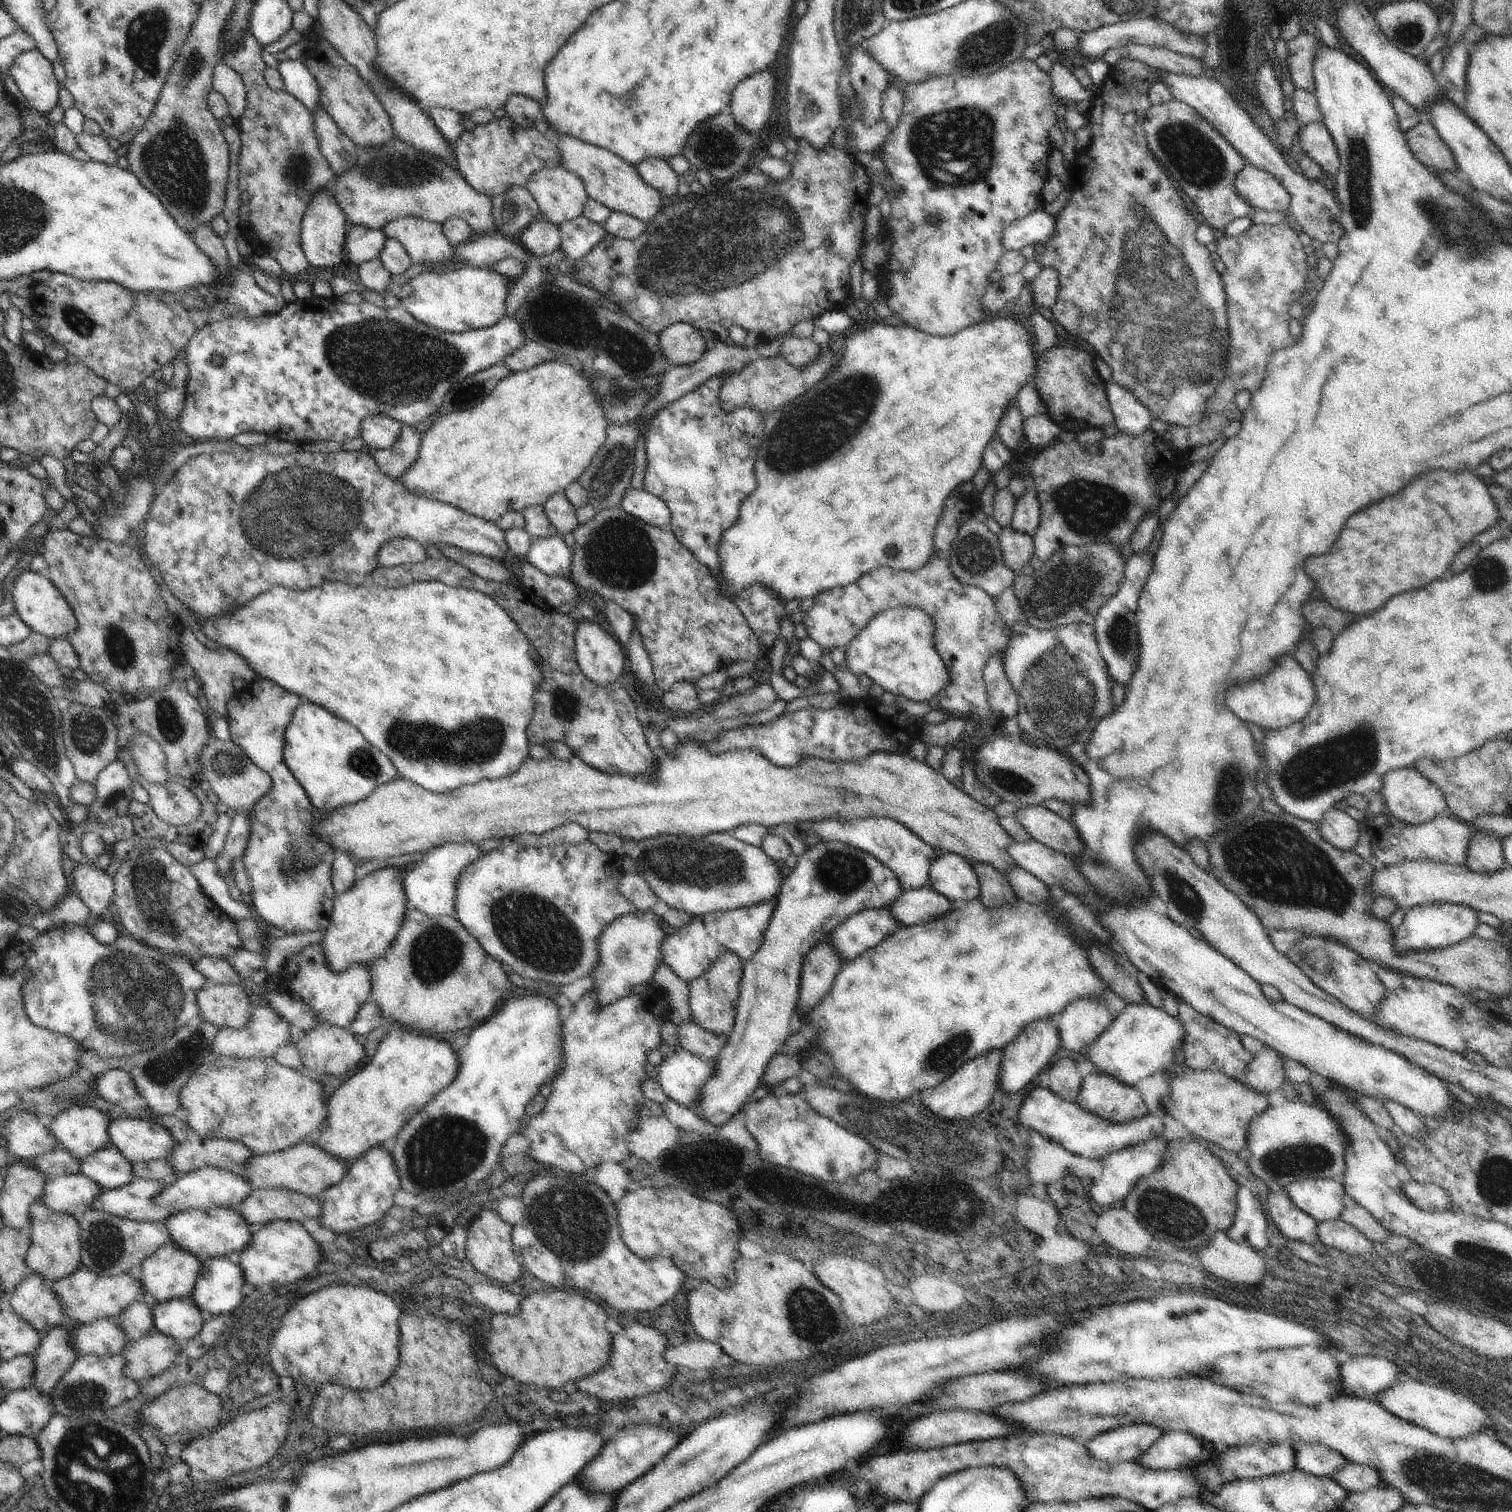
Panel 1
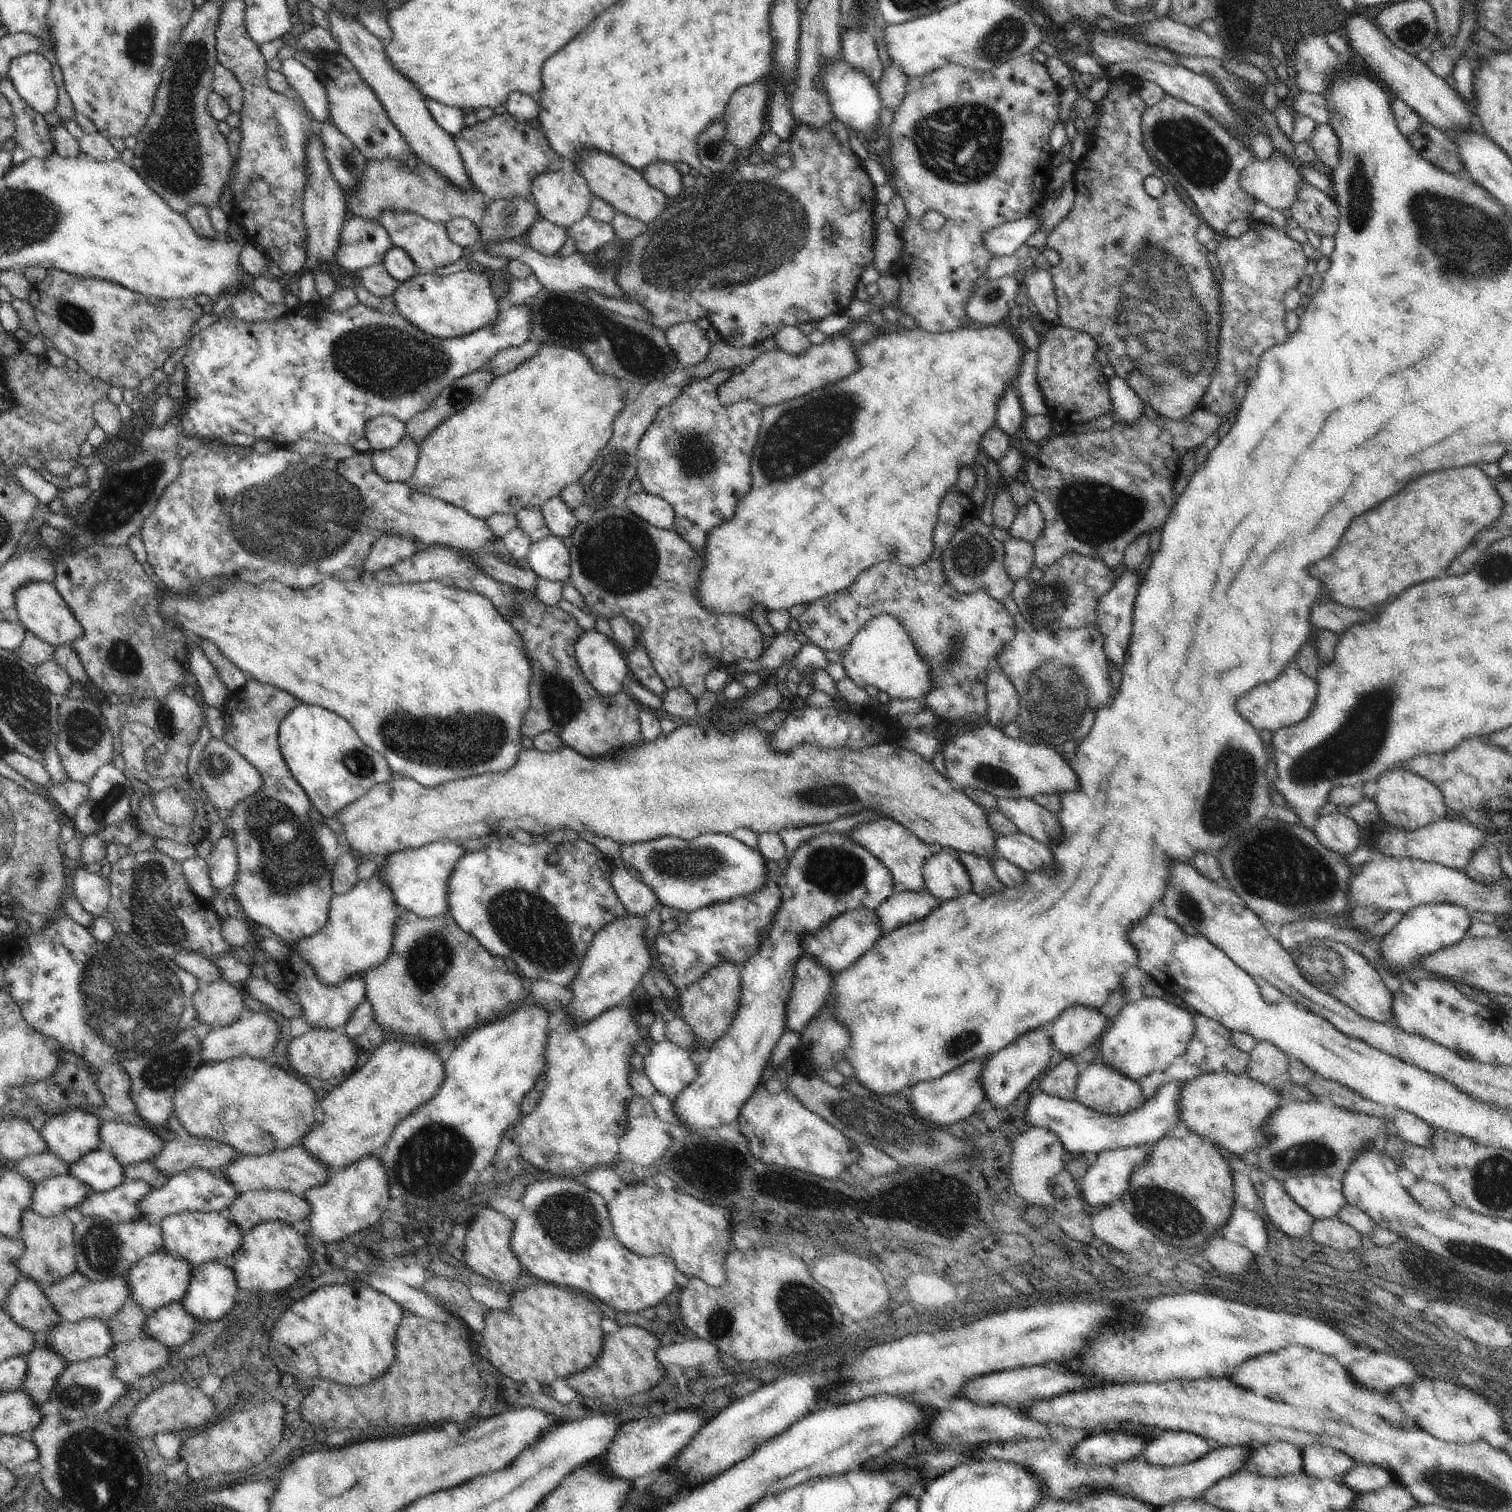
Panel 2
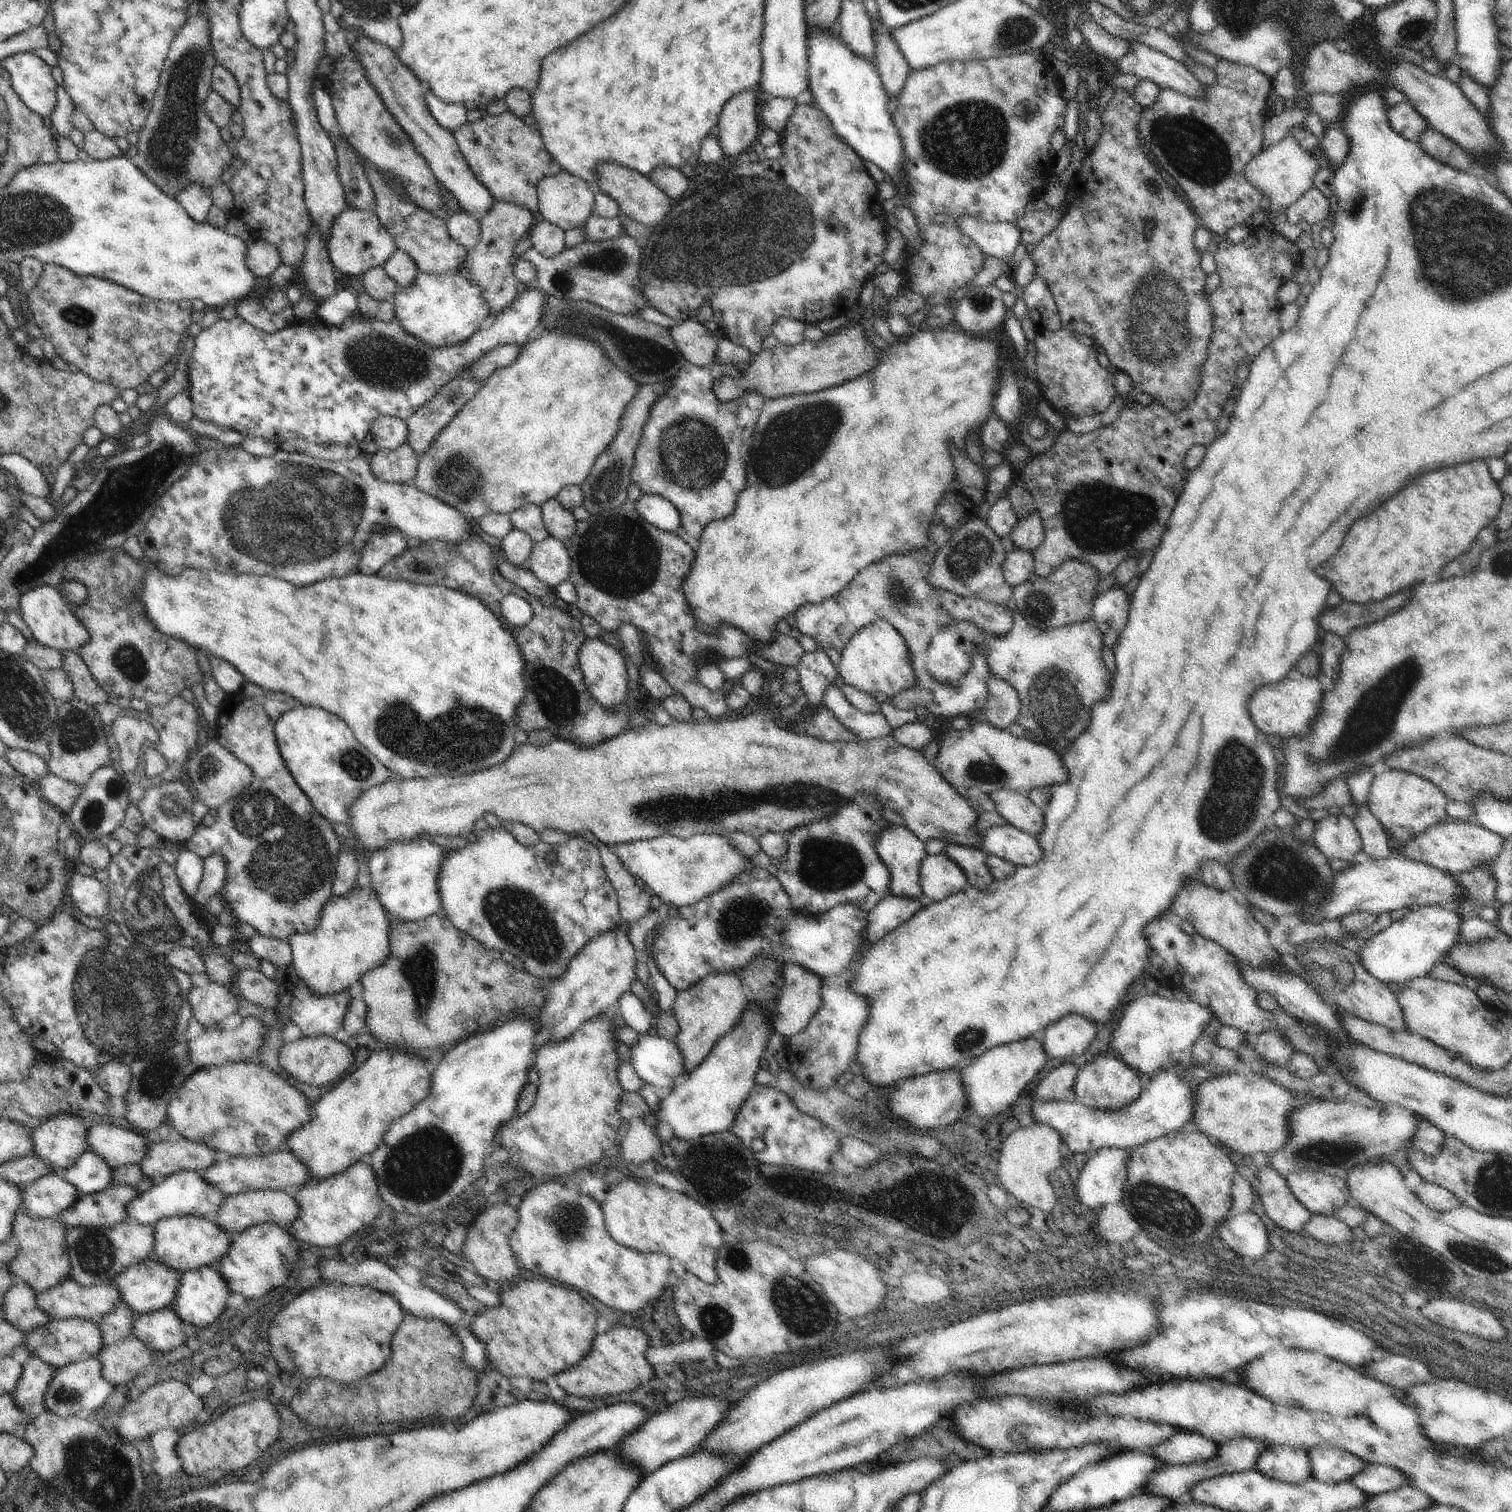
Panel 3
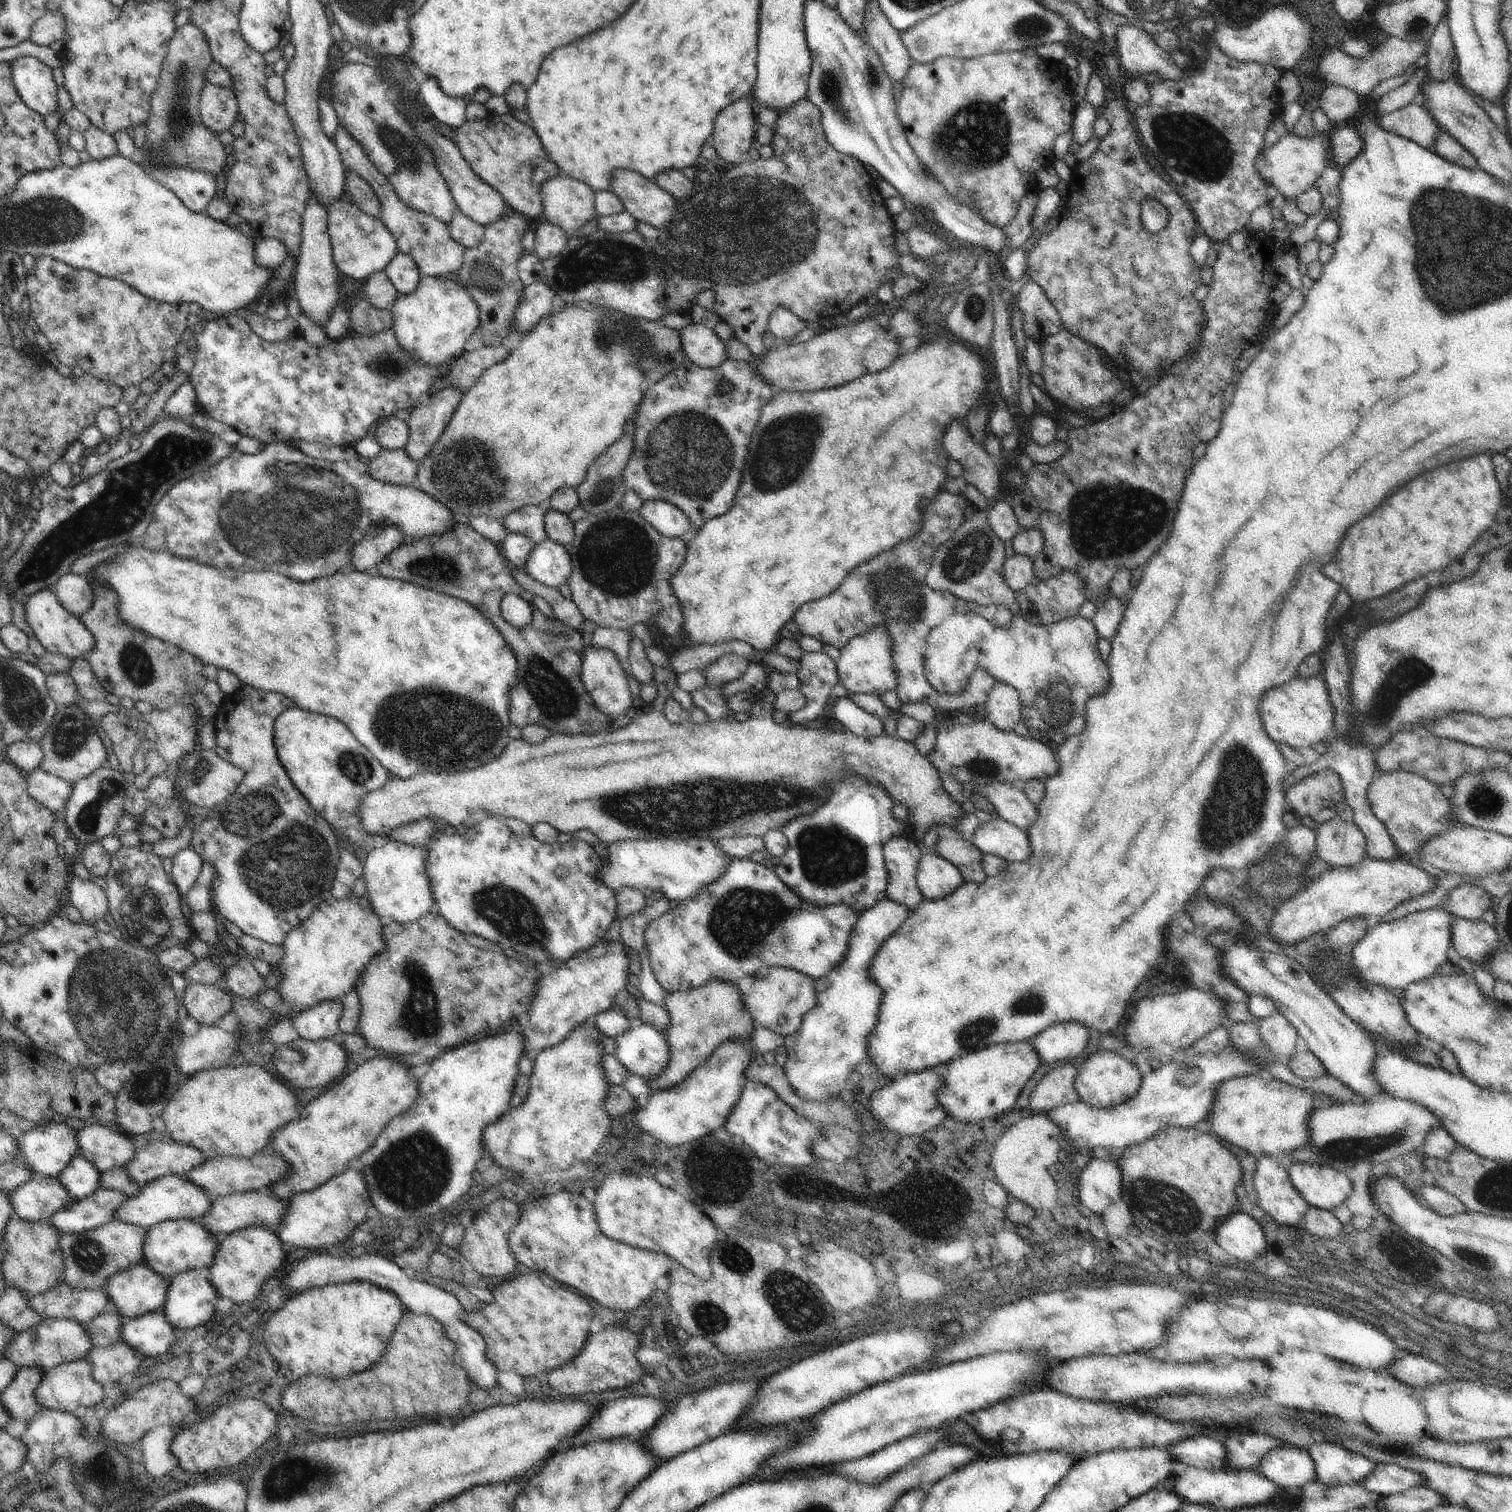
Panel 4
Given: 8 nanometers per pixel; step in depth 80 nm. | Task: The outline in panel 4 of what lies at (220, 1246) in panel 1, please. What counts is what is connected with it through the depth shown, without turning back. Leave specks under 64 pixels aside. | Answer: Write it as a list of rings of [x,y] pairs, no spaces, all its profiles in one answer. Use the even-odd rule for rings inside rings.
[[[190,1219],[165,1220],[148,1229],[143,1253],[144,1263],[148,1263],[159,1275],[172,1280],[180,1273],[210,1267],[218,1252],[221,1238],[205,1229],[202,1223]]]

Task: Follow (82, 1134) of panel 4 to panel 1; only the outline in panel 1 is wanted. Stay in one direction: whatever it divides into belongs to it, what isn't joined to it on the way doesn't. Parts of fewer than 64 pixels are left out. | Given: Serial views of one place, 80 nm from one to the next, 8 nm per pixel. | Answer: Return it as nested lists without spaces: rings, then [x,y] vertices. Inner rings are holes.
[[[146,1118],[113,1120],[108,1136],[109,1145],[116,1146],[132,1165],[166,1159],[177,1144],[164,1126]]]

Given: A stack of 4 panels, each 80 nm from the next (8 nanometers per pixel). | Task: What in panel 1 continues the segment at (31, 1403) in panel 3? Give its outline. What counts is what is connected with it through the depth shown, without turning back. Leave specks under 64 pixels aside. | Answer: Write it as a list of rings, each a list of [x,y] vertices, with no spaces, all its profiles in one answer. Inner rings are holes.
[[[66,1320],[39,1342],[34,1354],[34,1383],[40,1394],[51,1396],[60,1378],[76,1362],[76,1350],[72,1346],[72,1330],[81,1326],[76,1320]]]

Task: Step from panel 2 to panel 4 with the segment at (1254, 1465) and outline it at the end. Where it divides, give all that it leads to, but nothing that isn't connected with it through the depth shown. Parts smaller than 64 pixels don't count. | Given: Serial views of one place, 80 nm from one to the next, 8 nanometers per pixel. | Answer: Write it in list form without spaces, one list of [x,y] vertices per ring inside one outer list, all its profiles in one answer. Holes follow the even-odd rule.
[[[1292,1445],[1279,1446],[1268,1452],[1256,1469],[1289,1491],[1299,1491],[1316,1479],[1315,1462],[1310,1453]]]

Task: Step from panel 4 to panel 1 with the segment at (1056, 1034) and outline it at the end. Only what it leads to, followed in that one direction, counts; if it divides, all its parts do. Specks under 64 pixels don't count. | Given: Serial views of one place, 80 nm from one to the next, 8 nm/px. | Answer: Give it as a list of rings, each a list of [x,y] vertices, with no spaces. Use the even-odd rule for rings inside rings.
[[[1075,999],[1057,1017],[1060,1048],[1076,1053],[1086,1051],[1114,1020],[1103,999]]]

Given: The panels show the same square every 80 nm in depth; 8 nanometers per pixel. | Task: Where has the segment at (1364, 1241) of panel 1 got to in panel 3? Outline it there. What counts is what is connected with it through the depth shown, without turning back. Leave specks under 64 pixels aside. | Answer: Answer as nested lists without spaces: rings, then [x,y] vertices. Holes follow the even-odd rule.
[[[1313,1214],[1305,1226],[1305,1232],[1308,1232],[1316,1240],[1329,1245],[1346,1244],[1346,1242],[1354,1240],[1352,1231],[1354,1230],[1345,1222],[1334,1216],[1326,1215]]]

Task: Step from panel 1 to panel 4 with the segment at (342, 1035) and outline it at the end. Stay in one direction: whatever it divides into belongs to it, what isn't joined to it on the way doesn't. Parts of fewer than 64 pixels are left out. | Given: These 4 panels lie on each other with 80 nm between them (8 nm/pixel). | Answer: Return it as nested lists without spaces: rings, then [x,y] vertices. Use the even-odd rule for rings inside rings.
[[[332,1039],[317,1041],[296,1040],[278,1048],[271,1059],[278,1072],[288,1080],[293,1088],[324,1088],[338,1080],[344,1072],[348,1057],[344,1047],[336,1044]]]

